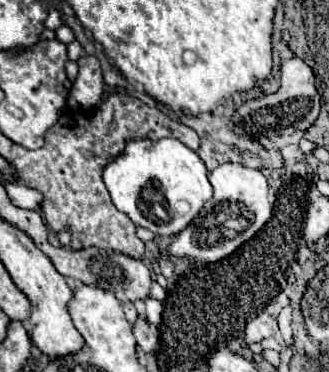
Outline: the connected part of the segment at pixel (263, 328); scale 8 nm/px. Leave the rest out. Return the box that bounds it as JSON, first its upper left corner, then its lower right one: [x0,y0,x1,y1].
[244,314,276,344]

